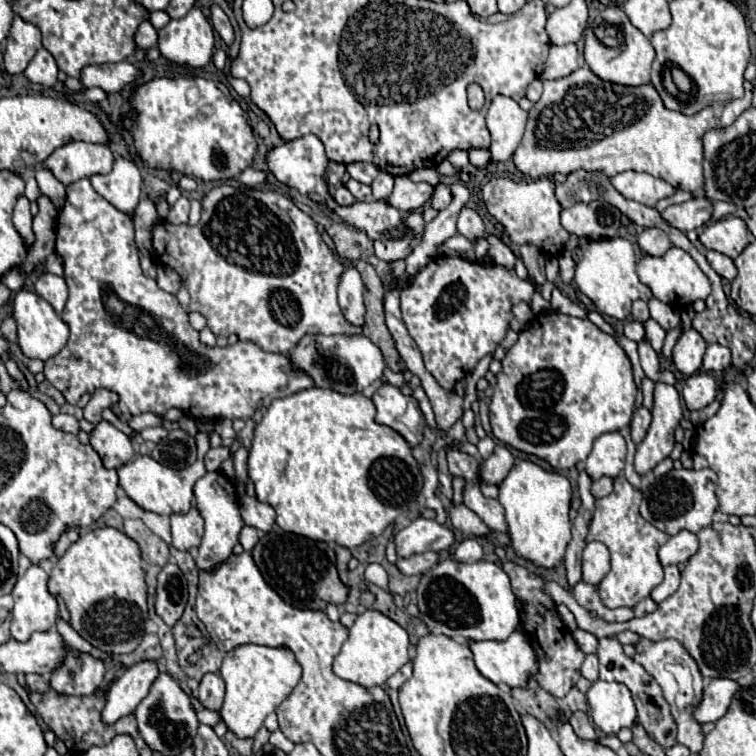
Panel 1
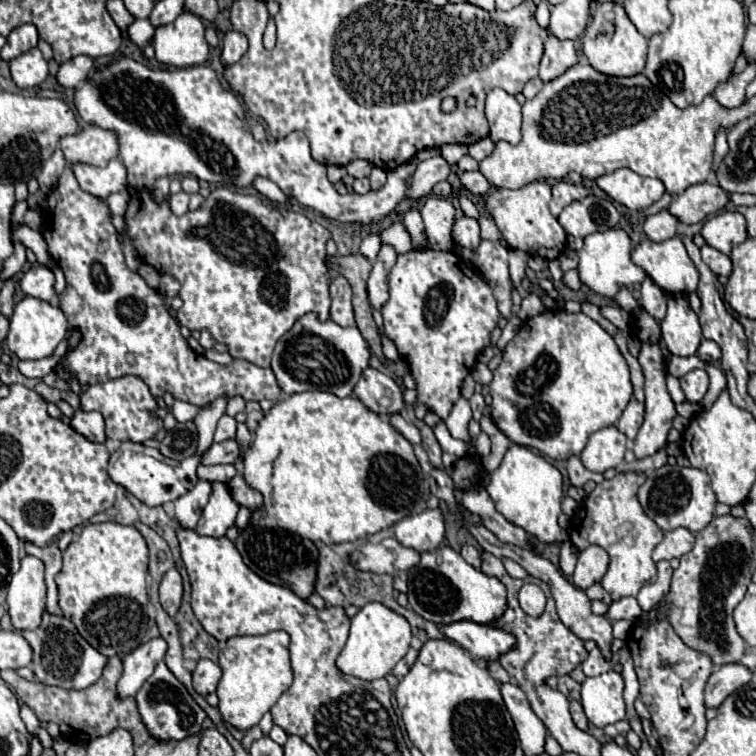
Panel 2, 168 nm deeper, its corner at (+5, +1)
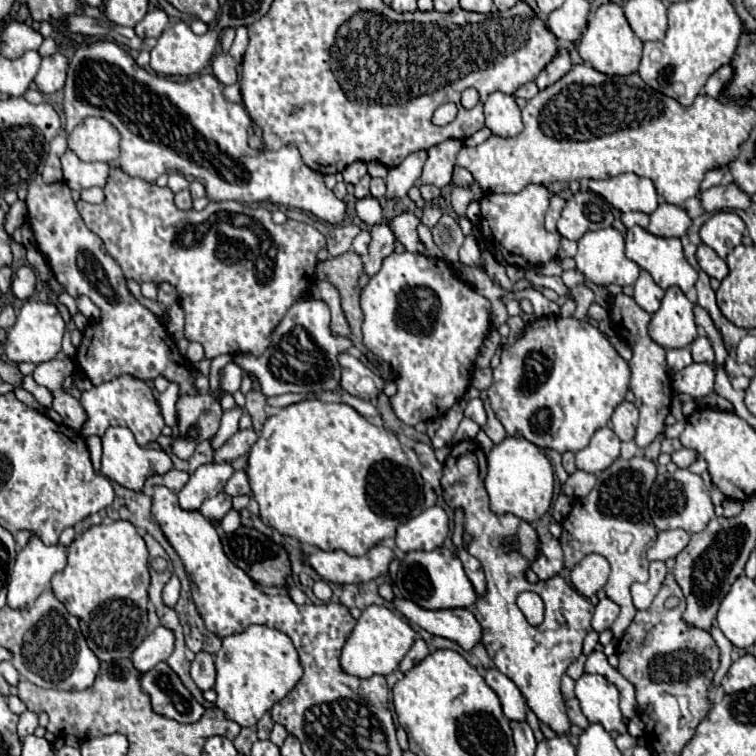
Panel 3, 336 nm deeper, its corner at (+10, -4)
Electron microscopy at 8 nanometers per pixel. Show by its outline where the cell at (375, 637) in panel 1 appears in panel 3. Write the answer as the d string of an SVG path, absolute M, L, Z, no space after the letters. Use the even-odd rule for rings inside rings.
M371 605L361 613L353 629L353 635L347 639L343 647L343 655L341 655L341 665L349 675L355 675L361 679L371 677L371 675L389 675L397 671L401 659L415 643L415 637L417 633L413 631L413 627L395 611L387 607Z

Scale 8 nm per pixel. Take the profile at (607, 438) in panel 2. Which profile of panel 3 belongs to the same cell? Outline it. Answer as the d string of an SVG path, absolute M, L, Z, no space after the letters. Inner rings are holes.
M601 427L591 437L589 445L575 453L577 469L587 473L599 473L607 469L619 457L621 441L609 427Z

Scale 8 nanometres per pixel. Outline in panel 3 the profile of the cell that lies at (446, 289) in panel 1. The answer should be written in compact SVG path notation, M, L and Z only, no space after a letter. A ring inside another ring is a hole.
M409 251L385 257L381 269L369 279L363 289L359 289L359 297L365 315L363 343L371 353L387 361L397 373L397 393L389 397L395 415L407 425L417 425L419 421L429 421L445 415L445 411L453 407L469 387L475 357L491 327L491 303L473 287L463 283L457 275L453 275L453 269L447 261Z

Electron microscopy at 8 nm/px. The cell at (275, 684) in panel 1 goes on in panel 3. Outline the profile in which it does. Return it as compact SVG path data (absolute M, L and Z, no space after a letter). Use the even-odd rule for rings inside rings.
M249 625L237 635L222 639L221 651L214 657L217 665L217 701L215 705L241 727L253 727L257 721L279 703L301 679L303 667L291 639L263 625Z

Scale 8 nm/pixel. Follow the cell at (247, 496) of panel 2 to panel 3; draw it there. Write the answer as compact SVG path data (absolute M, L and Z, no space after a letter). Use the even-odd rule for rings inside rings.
M235 471L233 477L225 483L223 489L227 495L249 495L251 487L249 487L249 477L245 471Z

